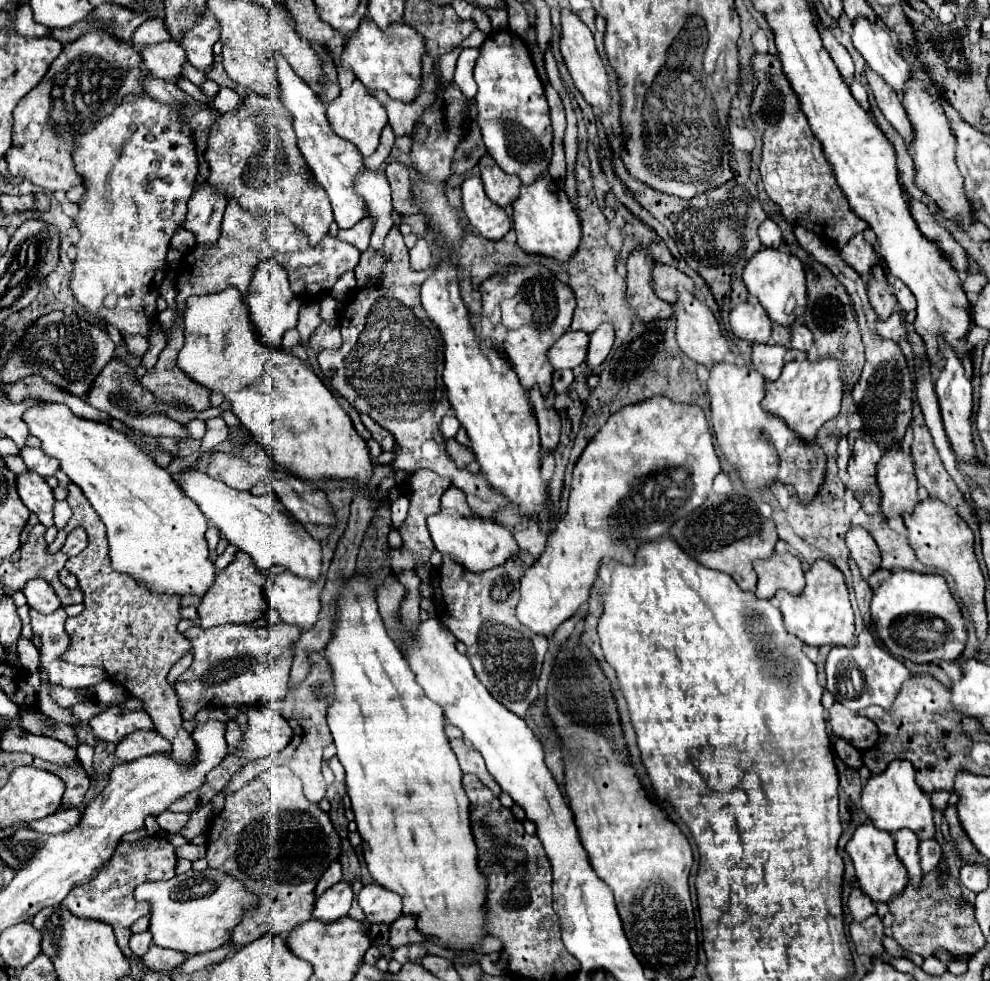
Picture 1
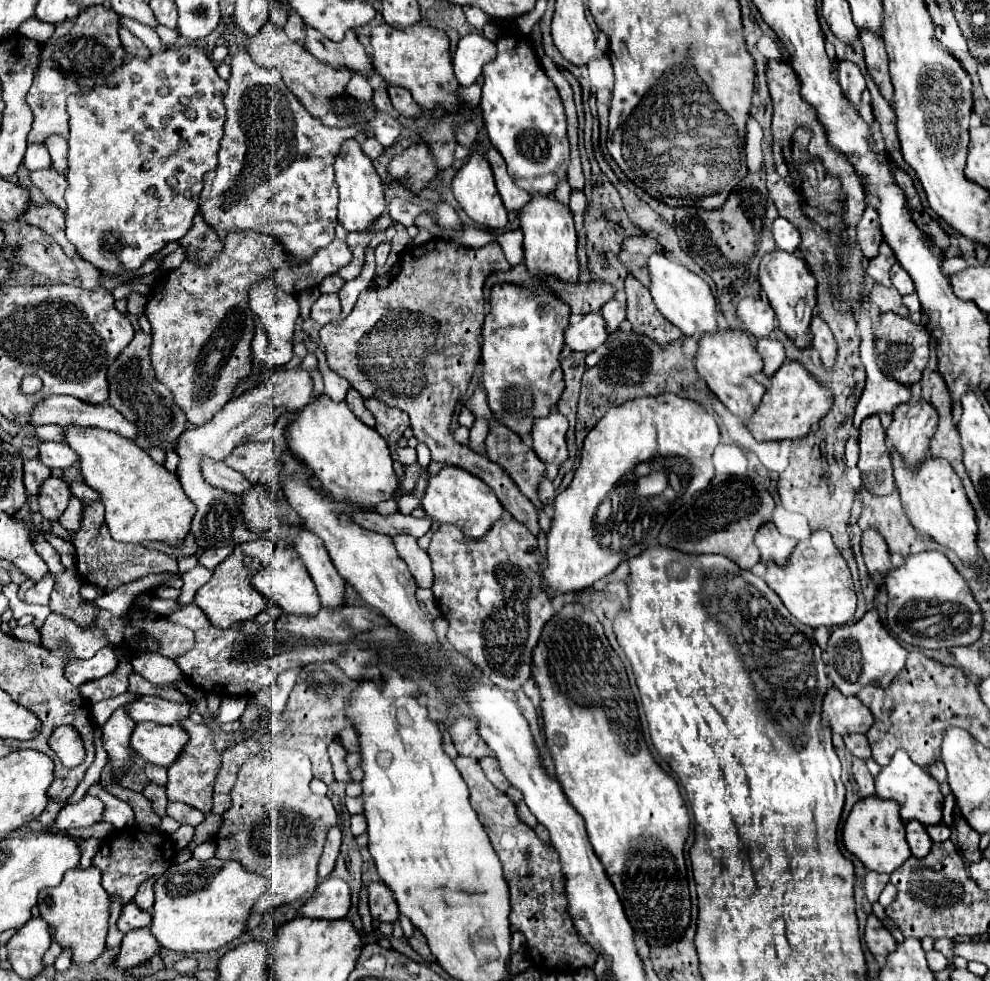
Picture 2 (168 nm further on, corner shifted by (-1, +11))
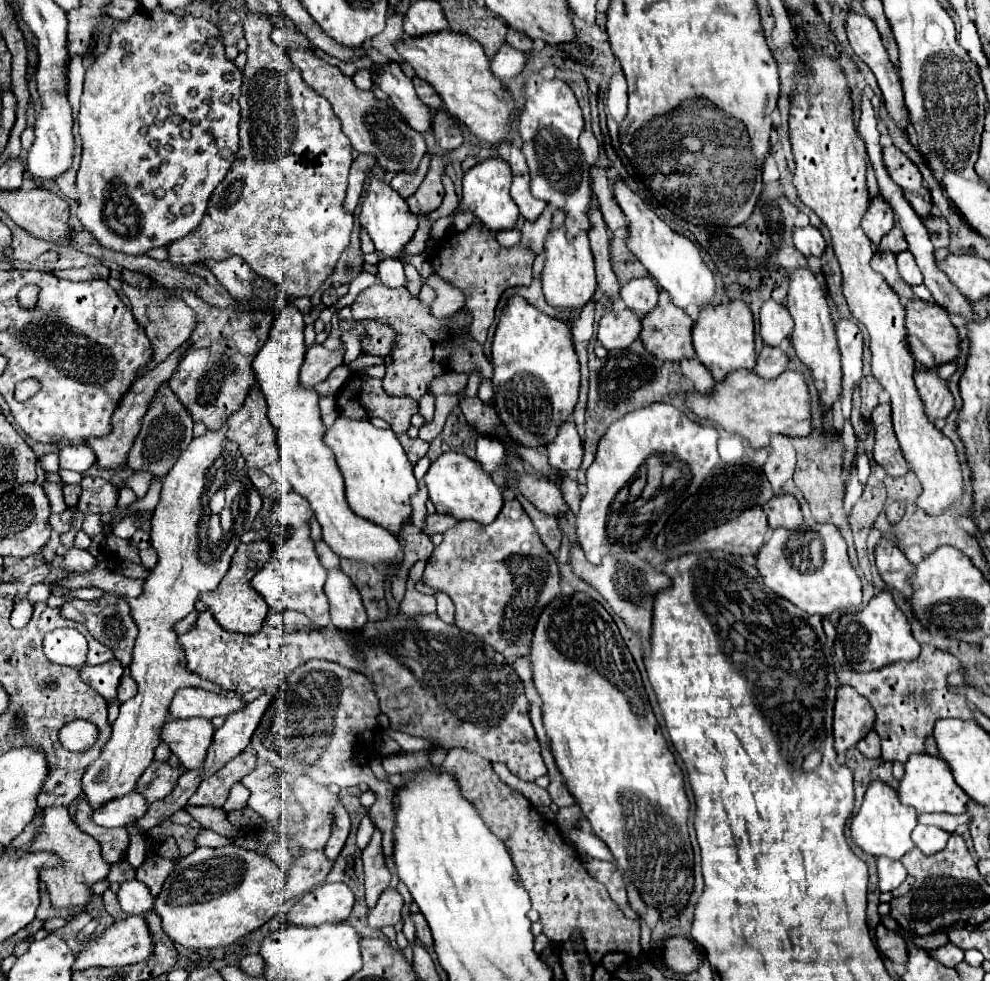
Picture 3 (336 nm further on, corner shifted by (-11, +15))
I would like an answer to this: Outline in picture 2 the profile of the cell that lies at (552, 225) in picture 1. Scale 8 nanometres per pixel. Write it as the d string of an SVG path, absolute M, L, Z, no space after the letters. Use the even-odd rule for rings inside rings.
M542 193L532 195L530 205L520 213L520 229L524 233L524 263L530 273L554 273L566 281L578 277L576 229L568 205L560 203L552 193L550 197Z

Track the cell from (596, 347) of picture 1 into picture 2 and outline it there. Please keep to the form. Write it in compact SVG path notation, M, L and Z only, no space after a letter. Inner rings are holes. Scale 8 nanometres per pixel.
M612 299L612 301L608 301L608 303L602 307L600 315L602 315L604 321L606 321L606 327L608 327L606 331L608 331L608 333L618 331L620 323L622 323L624 317L626 317L626 305L624 305L624 301L620 301L620 299Z

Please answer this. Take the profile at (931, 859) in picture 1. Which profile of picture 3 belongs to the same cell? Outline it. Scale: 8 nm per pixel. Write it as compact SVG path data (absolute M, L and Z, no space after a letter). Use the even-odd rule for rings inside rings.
M948 813L923 814L918 816L918 823L936 825L936 827L952 833L960 825L968 825L970 823L970 815L968 813L964 813L964 815L948 815Z

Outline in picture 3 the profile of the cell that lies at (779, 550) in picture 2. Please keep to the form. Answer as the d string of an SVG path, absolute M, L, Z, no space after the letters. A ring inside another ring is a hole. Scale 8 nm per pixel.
M780 493L766 501L764 513L768 515L770 527L798 527L804 521L798 501L790 493Z

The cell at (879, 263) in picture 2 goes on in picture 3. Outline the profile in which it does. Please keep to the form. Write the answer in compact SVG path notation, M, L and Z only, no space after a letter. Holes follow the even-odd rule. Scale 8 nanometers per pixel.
M898 225L892 227L892 231L882 237L878 249L880 249L880 251L892 251L892 253L900 253L900 251L908 249L906 239L904 239L904 231L902 231Z

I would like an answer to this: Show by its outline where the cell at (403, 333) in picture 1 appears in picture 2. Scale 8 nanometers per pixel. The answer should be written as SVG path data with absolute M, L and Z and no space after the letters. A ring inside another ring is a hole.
M434 239L428 249L418 249L412 261L402 263L402 271L394 277L386 289L366 289L360 293L354 309L340 325L324 325L320 329L320 345L334 373L344 377L364 399L378 397L378 401L398 407L410 417L410 429L418 443L424 443L432 451L432 461L460 467L478 479L482 479L498 497L502 507L520 523L524 523L534 535L540 531L534 503L520 493L510 475L490 461L486 455L472 453L468 447L454 441L450 435L450 421L456 403L464 397L468 381L474 375L474 367L480 361L478 335L484 321L484 279L494 269L508 269L510 263L498 243L488 243L480 249L466 249L462 245Z

